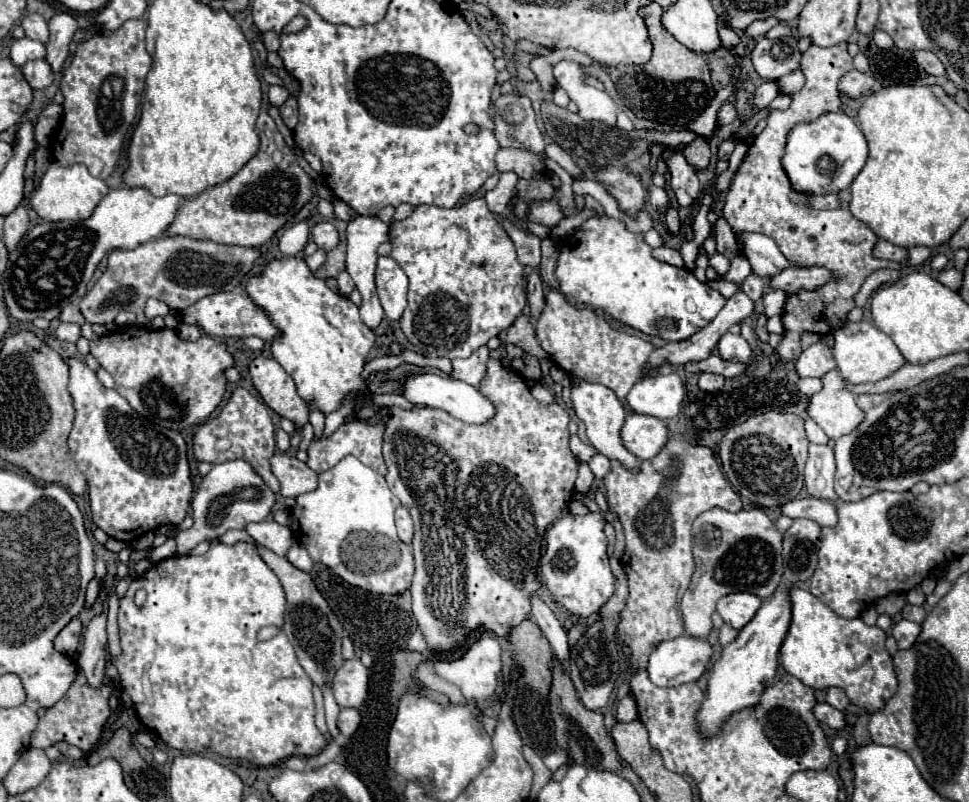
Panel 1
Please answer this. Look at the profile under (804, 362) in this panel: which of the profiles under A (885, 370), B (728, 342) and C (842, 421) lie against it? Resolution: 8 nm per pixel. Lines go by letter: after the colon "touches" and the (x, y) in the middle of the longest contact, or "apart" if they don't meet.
A: touches (834, 358)
B: apart
C: touches (827, 371)

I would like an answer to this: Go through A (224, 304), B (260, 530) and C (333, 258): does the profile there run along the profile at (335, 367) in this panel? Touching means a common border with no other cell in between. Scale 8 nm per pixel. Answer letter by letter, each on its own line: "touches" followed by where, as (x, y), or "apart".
A: touches (264, 312)
B: apart
C: touches (318, 277)

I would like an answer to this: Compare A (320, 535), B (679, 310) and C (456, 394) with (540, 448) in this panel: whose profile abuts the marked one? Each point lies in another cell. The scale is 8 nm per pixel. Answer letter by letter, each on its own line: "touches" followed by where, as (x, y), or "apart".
A: touches (413, 565)
B: apart
C: touches (463, 420)

